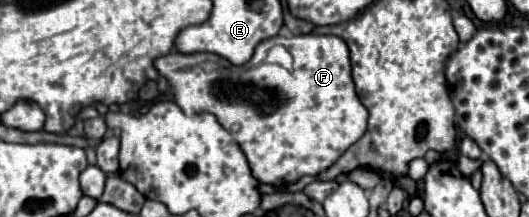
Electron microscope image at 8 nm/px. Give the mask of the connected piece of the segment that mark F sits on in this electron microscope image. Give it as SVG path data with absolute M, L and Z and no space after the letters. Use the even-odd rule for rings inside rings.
M302 34L302 36L274 36L258 44L254 58L246 62L244 66L234 66L228 64L228 60L216 56L216 54L180 54L176 50L160 56L154 60L154 68L160 76L164 76L172 88L174 88L174 98L176 104L182 108L184 114L202 114L210 112L218 118L218 122L232 134L236 144L240 144L242 152L248 158L252 176L260 184L290 184L296 182L298 178L306 174L320 174L328 170L356 140L362 138L366 132L366 122L368 122L368 110L362 106L356 90L354 90L354 80L352 80L352 70L350 70L350 52L346 42L340 36L316 36L316 34ZM272 46L284 46L292 54L292 72L284 70L280 66L264 64L264 54ZM254 76L288 76L286 82L282 82L276 90L268 90L272 94L272 100L266 100L266 92L260 90L256 92L254 86Z

